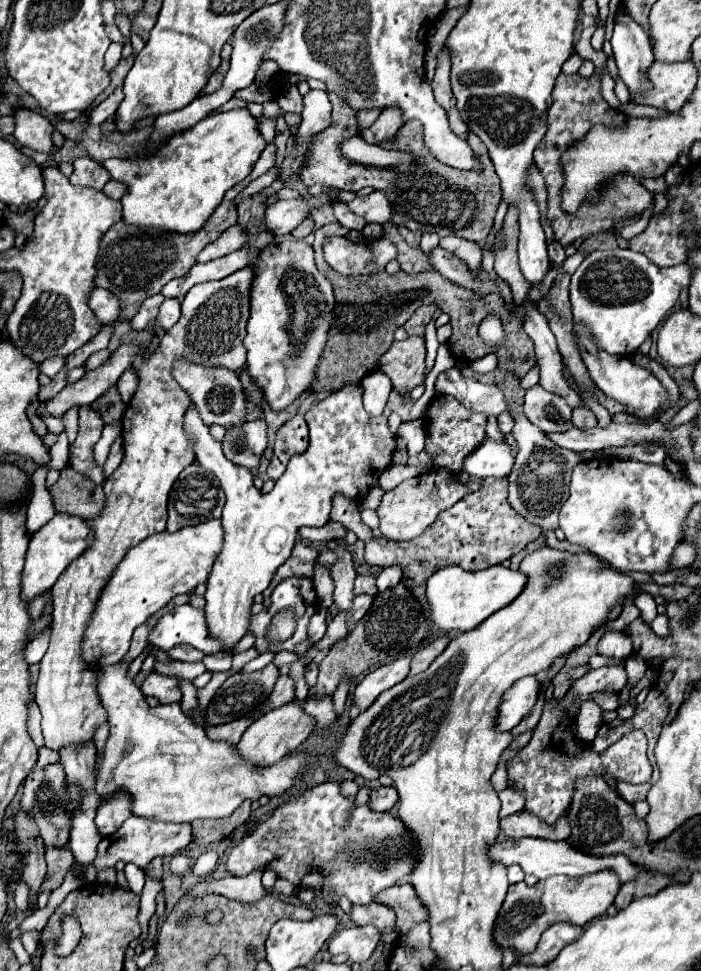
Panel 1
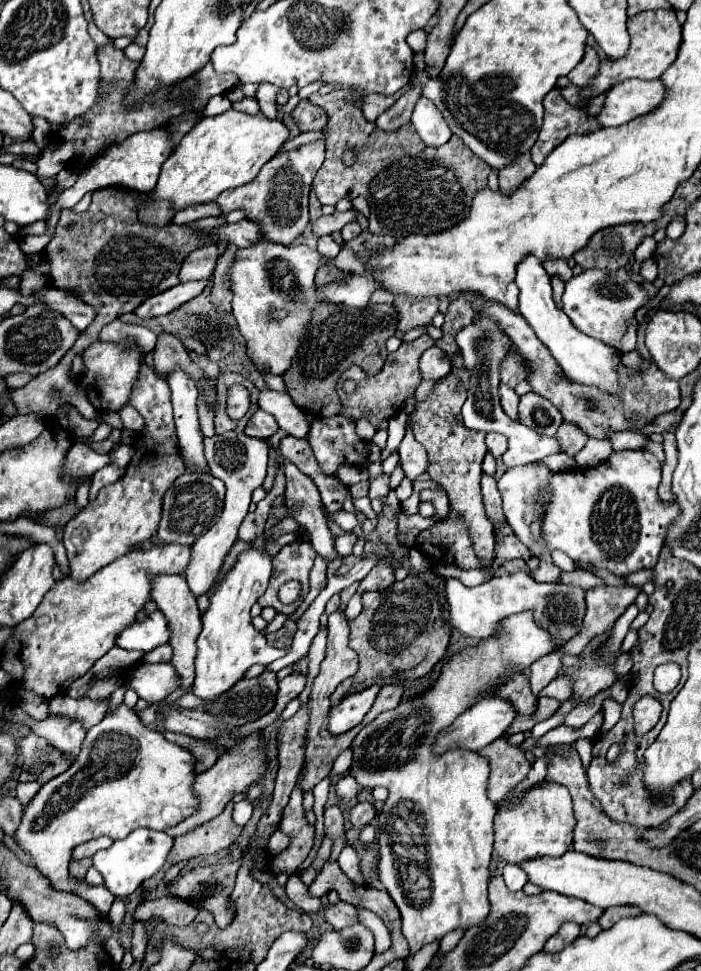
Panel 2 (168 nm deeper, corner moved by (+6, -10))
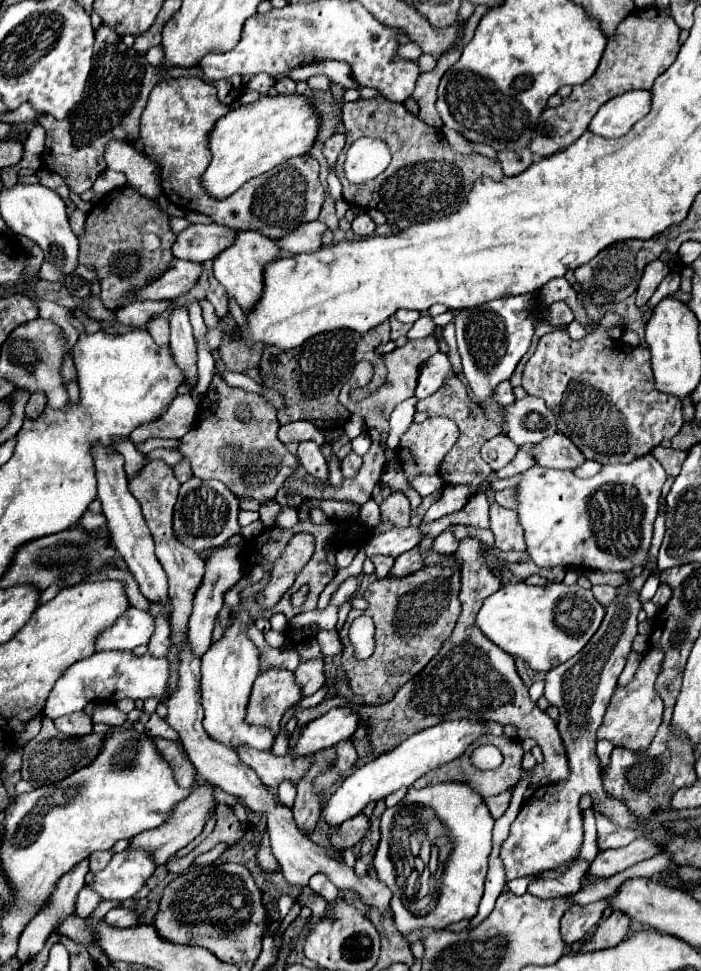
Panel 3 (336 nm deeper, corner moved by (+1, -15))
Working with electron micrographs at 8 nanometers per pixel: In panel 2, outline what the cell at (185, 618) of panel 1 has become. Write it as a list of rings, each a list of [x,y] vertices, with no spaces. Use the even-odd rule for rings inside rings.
[[[155,610],[143,622],[133,622],[131,626],[127,626],[127,630],[119,634],[117,646],[125,650],[151,652],[161,644],[169,644],[169,640],[171,640],[169,620],[159,610]]]

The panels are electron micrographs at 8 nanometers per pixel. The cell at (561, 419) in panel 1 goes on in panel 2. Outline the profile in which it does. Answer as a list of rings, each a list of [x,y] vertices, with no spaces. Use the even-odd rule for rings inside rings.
[[[529,392],[521,396],[519,422],[533,430],[539,430],[539,434],[555,436],[559,426],[563,424],[563,416],[555,406],[551,406],[551,402],[547,402],[535,392]]]

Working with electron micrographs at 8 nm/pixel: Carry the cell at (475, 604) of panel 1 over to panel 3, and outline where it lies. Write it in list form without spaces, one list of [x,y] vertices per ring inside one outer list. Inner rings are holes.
[[[514,583],[500,587],[484,601],[476,625],[506,653],[522,657],[534,671],[546,673],[582,651],[598,631],[602,617],[604,607],[594,599],[590,589],[582,589],[580,585],[568,587],[564,583],[548,583],[544,587],[532,587]]]

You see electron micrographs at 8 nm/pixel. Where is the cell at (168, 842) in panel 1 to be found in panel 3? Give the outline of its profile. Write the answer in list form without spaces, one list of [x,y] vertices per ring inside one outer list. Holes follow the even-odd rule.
[[[126,849],[116,853],[104,871],[94,875],[90,889],[96,891],[102,899],[126,901],[144,887],[154,869],[156,865],[152,865],[152,859],[148,859],[144,851]]]

